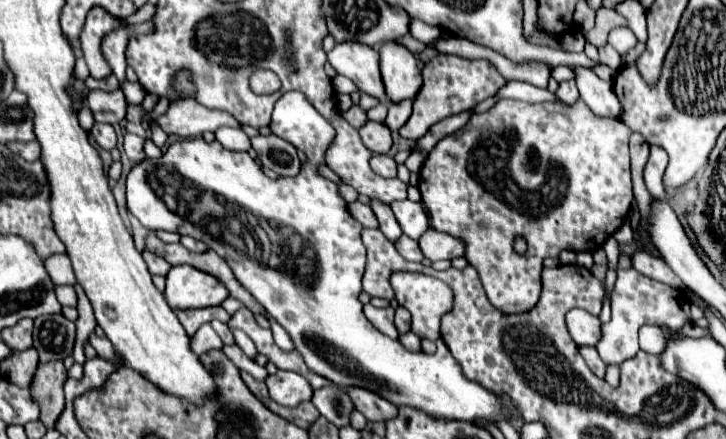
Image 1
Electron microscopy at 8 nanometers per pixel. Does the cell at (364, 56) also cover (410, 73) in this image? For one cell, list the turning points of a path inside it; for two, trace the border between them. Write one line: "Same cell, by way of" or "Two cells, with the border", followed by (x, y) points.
Two cells, with the border (377, 48), (380, 55), (380, 74), (385, 86), (385, 91), (387, 91), (387, 95), (389, 96), (390, 102)

